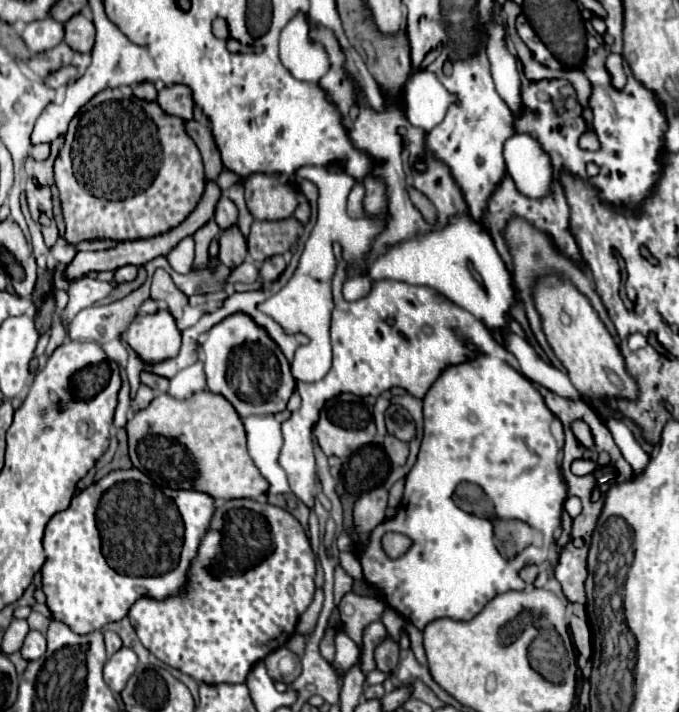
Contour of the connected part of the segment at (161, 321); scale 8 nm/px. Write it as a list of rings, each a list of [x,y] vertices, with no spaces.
[[[169,310],[137,316],[125,332],[125,342],[147,364],[175,358],[181,346],[181,334]]]

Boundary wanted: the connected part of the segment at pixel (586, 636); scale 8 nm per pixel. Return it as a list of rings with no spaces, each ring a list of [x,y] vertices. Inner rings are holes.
[[[571,616],[571,636],[573,636],[573,644],[577,652],[583,658],[589,658],[591,656],[591,632],[589,632],[587,622],[577,616]]]

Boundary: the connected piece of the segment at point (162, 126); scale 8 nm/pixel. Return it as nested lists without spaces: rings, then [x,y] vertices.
[[[107,88],[103,92],[99,92],[97,96],[93,96],[79,112],[79,124],[75,130],[75,138],[71,144],[65,144],[59,150],[59,156],[55,160],[55,184],[59,188],[59,198],[61,198],[61,206],[63,206],[63,216],[65,216],[65,224],[67,224],[67,232],[65,232],[65,240],[71,244],[83,242],[83,240],[115,240],[115,242],[123,242],[123,240],[141,240],[141,238],[153,238],[159,234],[165,234],[167,230],[179,226],[197,206],[197,202],[201,200],[201,194],[205,190],[205,174],[203,174],[203,162],[199,156],[199,148],[195,146],[195,142],[191,140],[191,136],[185,130],[185,122],[181,118],[169,116],[165,114],[157,102],[147,102],[147,100],[139,100],[135,96],[125,98],[121,94],[119,88]]]

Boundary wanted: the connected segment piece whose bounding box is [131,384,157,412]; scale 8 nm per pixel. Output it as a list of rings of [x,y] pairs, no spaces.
[[[141,384],[141,388],[137,390],[137,396],[135,396],[135,398],[133,398],[133,402],[131,402],[131,408],[133,408],[133,412],[147,408],[155,396],[157,396],[157,392],[155,392],[155,390],[151,390],[149,386]]]

